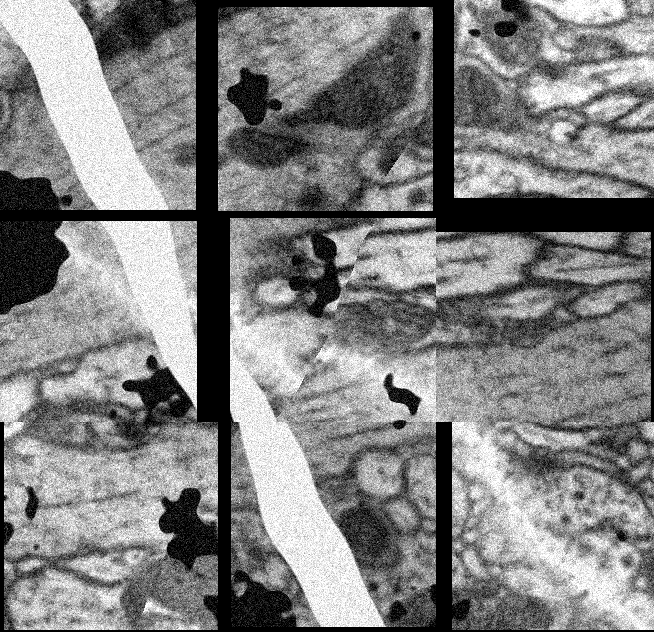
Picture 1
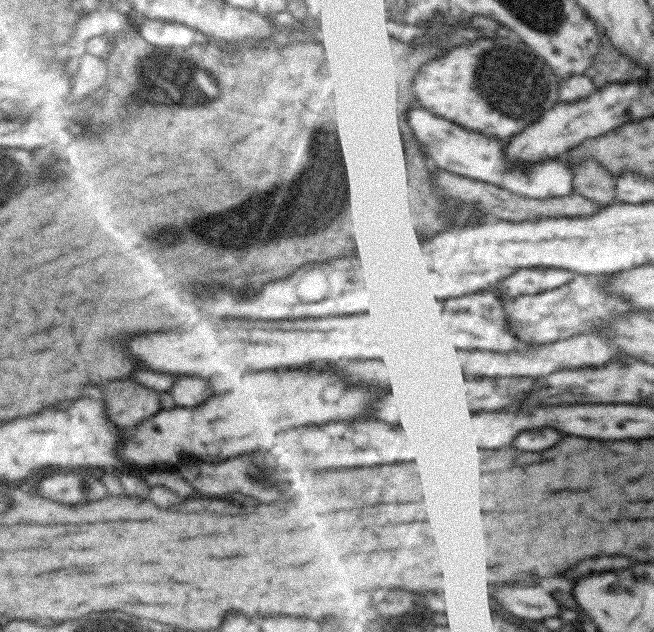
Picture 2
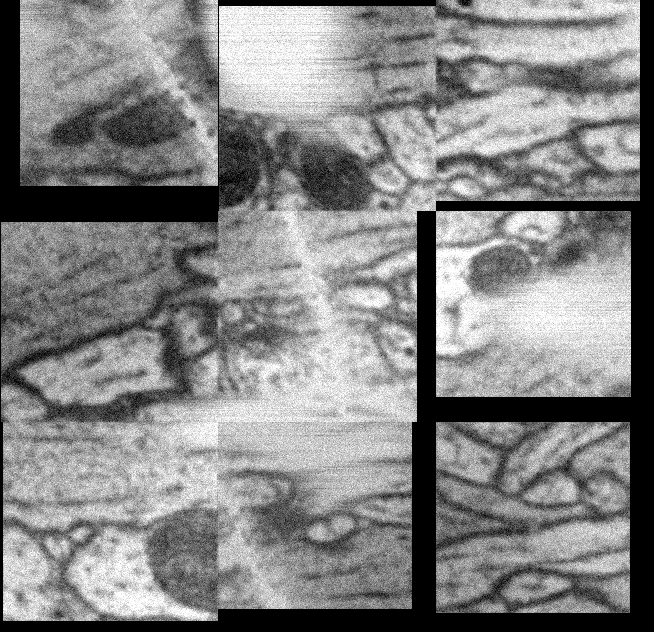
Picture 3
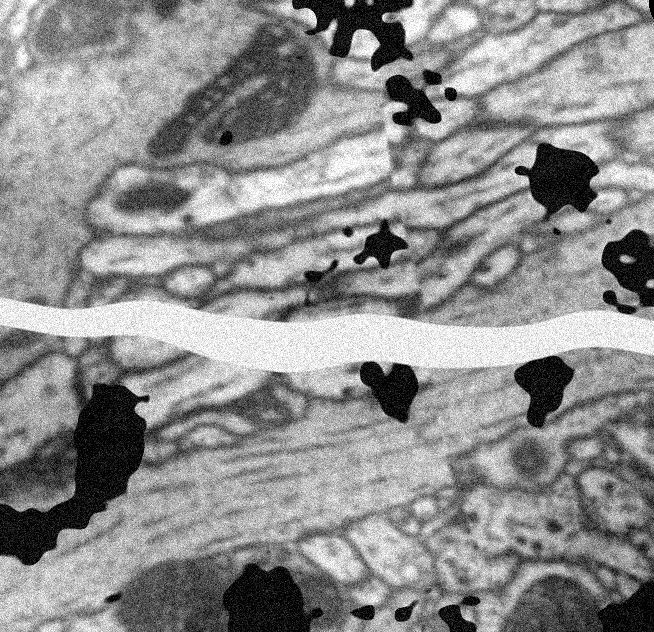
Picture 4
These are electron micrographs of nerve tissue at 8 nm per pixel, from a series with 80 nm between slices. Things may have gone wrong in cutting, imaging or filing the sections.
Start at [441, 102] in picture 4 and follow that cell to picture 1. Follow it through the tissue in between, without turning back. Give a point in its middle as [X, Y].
[612, 107]

